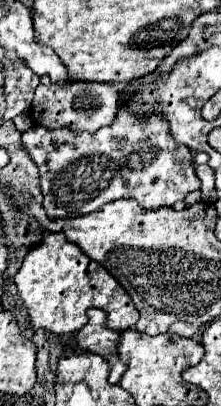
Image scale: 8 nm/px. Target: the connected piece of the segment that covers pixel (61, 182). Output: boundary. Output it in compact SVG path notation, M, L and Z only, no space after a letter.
M119 107L119 113L111 127L99 129L95 135L89 133L71 133L69 129L43 129L41 125L33 125L21 135L23 149L27 155L37 163L41 175L41 191L43 191L43 207L51 219L57 217L79 217L91 211L97 211L103 203L115 199L135 199L145 209L159 209L171 207L175 201L183 201L187 193L197 191L199 177L195 177L195 163L193 155L185 145L173 141L169 133L167 121L161 117L151 117L147 125L141 125L135 113L127 113Z

